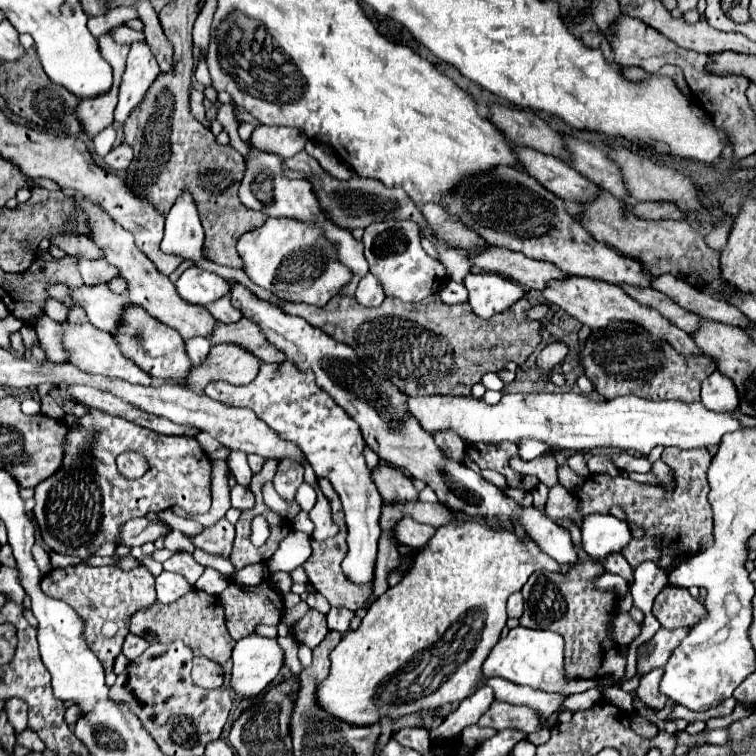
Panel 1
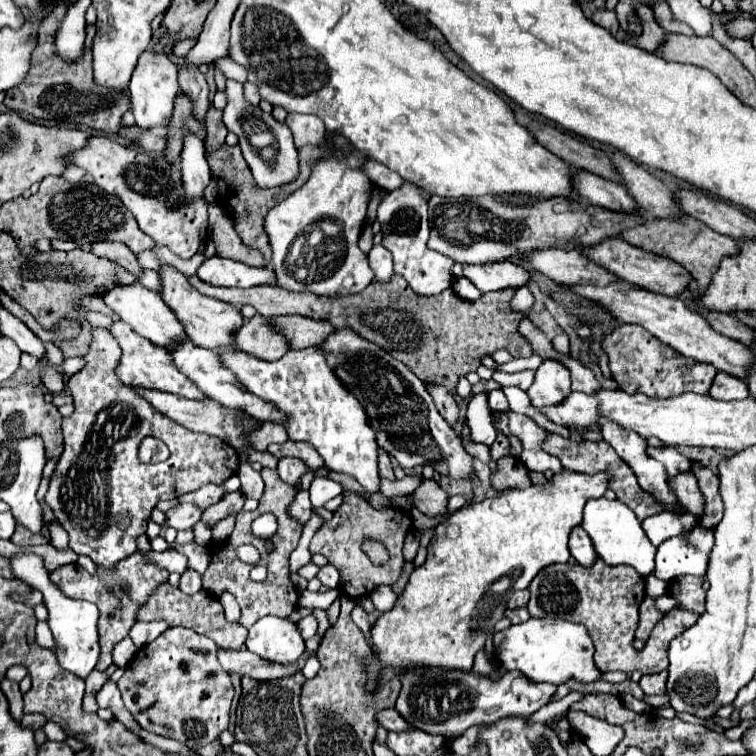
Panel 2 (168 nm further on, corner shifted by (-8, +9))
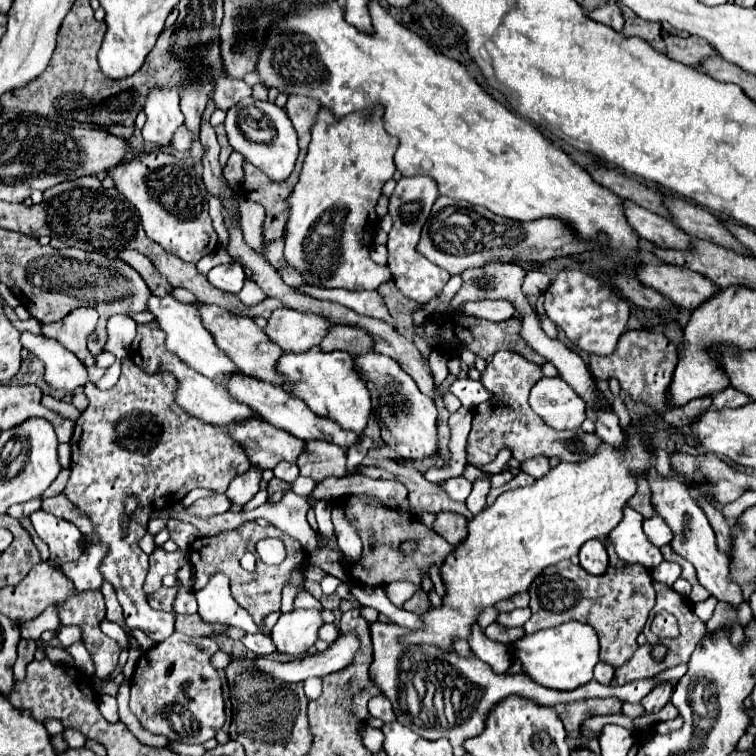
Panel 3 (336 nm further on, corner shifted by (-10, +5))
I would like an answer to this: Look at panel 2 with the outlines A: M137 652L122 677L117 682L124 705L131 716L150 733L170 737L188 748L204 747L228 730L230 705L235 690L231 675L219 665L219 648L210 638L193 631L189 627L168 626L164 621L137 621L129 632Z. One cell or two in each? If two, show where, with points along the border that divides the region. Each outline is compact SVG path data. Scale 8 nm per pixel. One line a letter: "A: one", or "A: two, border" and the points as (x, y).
A: two, border (169, 628), (166, 628), (148, 644), (137, 649)

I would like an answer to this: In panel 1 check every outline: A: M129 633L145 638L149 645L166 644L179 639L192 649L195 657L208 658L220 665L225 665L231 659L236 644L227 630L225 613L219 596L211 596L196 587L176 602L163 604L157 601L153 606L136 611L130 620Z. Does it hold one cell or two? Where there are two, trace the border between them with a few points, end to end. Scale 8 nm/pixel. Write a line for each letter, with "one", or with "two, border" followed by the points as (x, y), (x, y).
A: one

